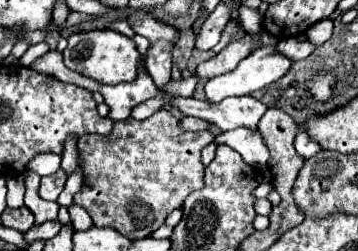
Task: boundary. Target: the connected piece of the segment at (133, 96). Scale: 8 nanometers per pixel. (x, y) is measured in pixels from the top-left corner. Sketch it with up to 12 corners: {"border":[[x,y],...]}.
{"border":[[144,63],[132,83],[100,85],[78,73],[76,85],[100,91],[112,119],[158,95]]}

